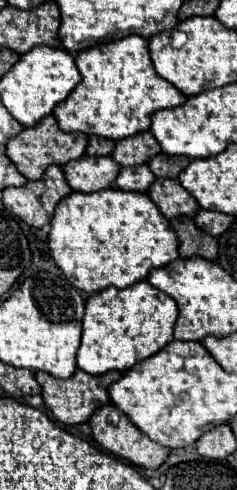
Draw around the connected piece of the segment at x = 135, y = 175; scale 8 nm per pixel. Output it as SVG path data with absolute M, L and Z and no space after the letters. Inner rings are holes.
M140 165L140 167L124 167L118 173L116 179L116 187L122 191L140 191L146 193L150 189L150 185L154 183L154 173L148 169L148 165Z

